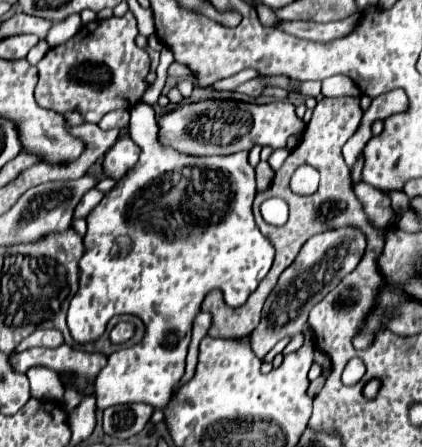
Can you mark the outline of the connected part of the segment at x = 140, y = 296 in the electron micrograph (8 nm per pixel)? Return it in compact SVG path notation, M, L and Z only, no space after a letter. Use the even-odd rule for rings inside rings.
M137 103L131 109L131 127L129 127L129 135L131 139L141 147L141 157L137 161L137 165L117 181L117 185L105 193L105 197L101 199L101 203L89 213L87 217L87 235L83 239L85 245L85 255L79 261L79 291L77 295L71 299L71 307L67 313L67 325L71 331L71 337L77 343L91 343L95 339L99 339L105 333L105 327L109 323L109 319L113 315L121 315L121 313L131 313L137 315L143 323L145 323L145 339L141 339L137 345L129 347L129 351L117 351L111 353L107 359L105 369L99 373L99 377L95 379L95 393L97 393L97 407L99 409L107 409L111 407L111 399L115 399L117 403L149 403L155 409L165 409L173 389L177 387L177 383L181 381L183 373L185 373L185 357L187 357L187 349L189 349L189 341L191 341L191 327L195 317L201 313L201 303L205 299L205 295L211 289L219 289L222 291L225 302L231 307L239 307L247 301L247 297L257 289L257 285L261 283L261 279L269 273L271 263L273 263L273 245L261 235L259 227L255 225L253 219L253 199L257 195L257 181L255 181L255 167L249 163L249 151L239 151L233 155L219 155L219 157L193 157L193 155L183 155L171 147L163 147L157 139L157 121L155 121L155 109L147 103Z

